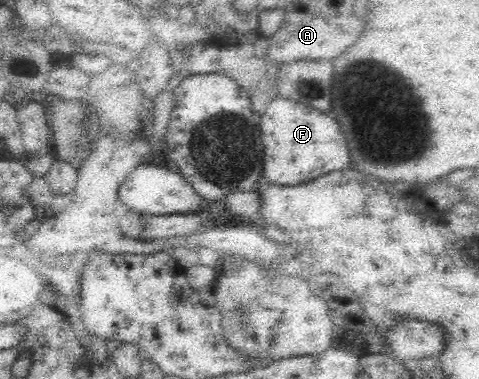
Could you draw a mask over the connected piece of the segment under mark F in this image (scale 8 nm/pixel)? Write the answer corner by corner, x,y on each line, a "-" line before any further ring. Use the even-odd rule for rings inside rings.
270,92
267,101
269,107
265,109
259,123
261,141
265,145
262,173
264,182
278,186
296,186
327,175
329,171
343,170
347,163
351,163
345,135
341,133
341,127
333,117

